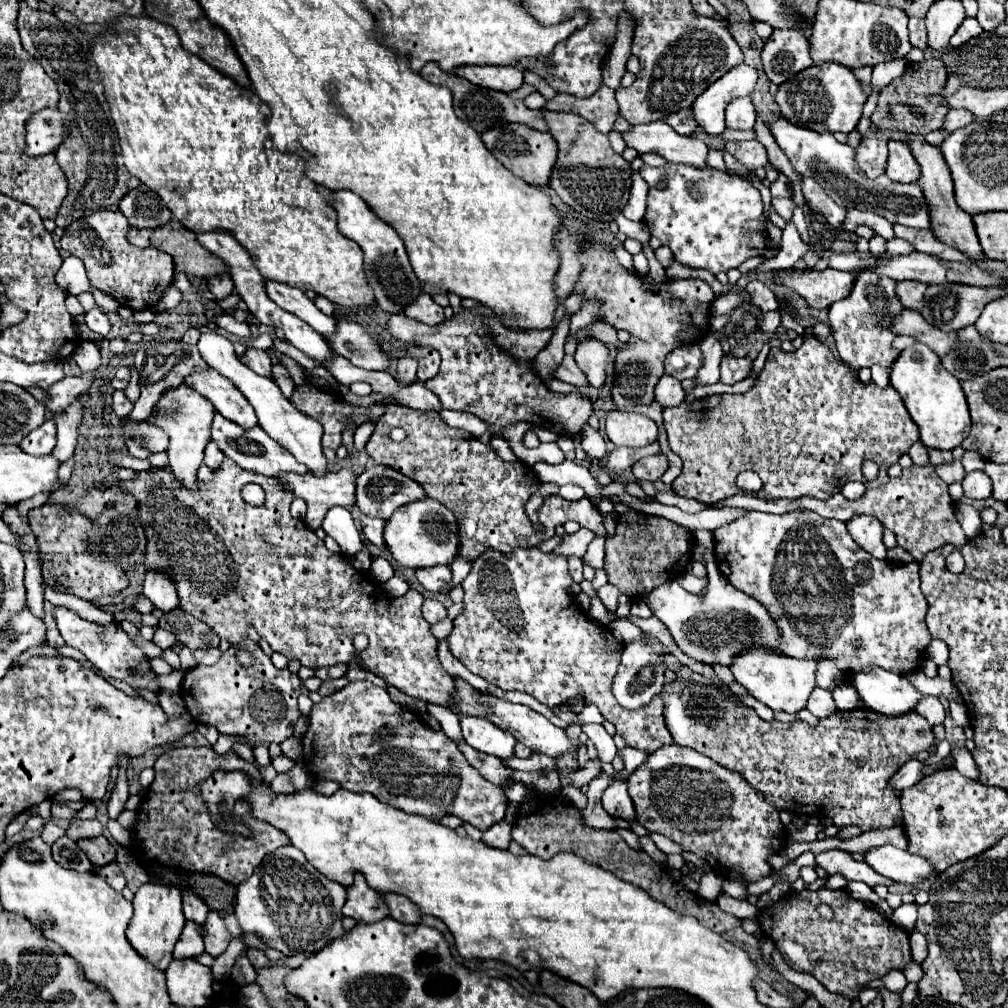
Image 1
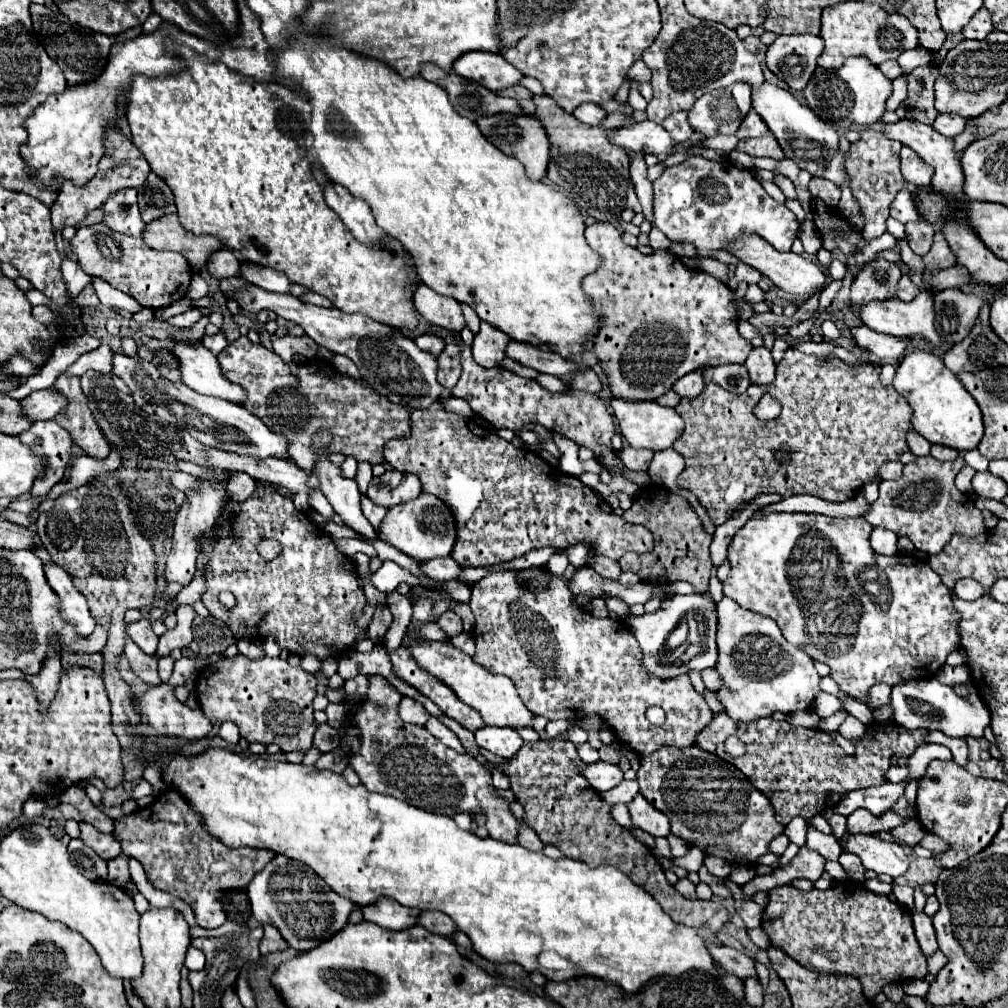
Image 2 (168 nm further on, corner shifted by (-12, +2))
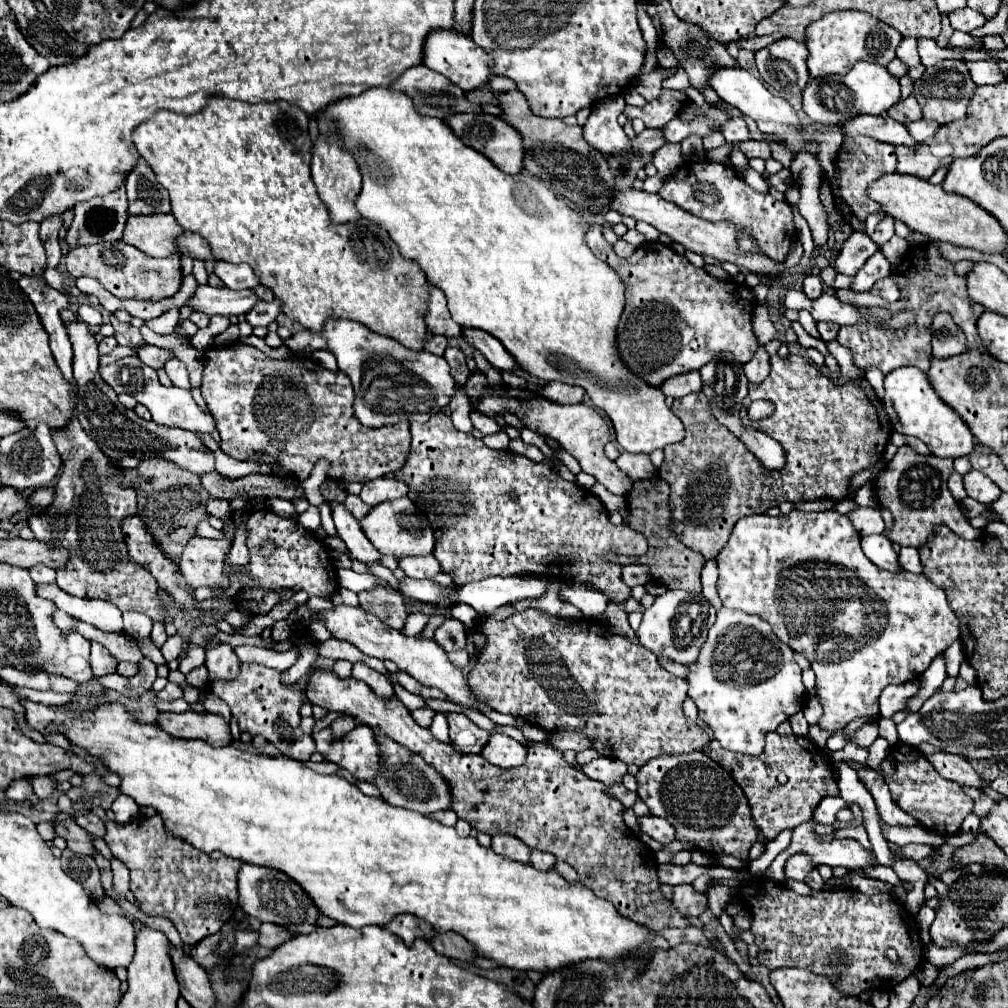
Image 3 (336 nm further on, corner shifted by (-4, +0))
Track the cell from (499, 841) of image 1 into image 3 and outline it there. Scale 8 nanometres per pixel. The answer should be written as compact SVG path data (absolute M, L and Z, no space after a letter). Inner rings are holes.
M531 848L531 864L535 868L543 868L543 870L549 870L555 866L555 856L553 854L547 854L547 852L541 852L541 850L533 850Z

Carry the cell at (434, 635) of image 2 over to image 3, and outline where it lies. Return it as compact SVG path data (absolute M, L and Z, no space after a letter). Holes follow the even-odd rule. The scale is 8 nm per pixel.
M389 586L375 588L373 592L361 592L359 606L395 630L403 630L407 622L405 600L397 590Z

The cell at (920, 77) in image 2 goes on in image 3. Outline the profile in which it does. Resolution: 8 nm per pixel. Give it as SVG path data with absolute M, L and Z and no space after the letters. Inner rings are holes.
M911 94L909 98L897 102L895 106L891 106L891 108L887 110L887 114L889 114L893 120L903 122L903 124L915 122L915 120L921 120L921 118L923 118L923 110L921 110L921 106L919 106L919 102L917 102L917 98L915 98L913 94Z

